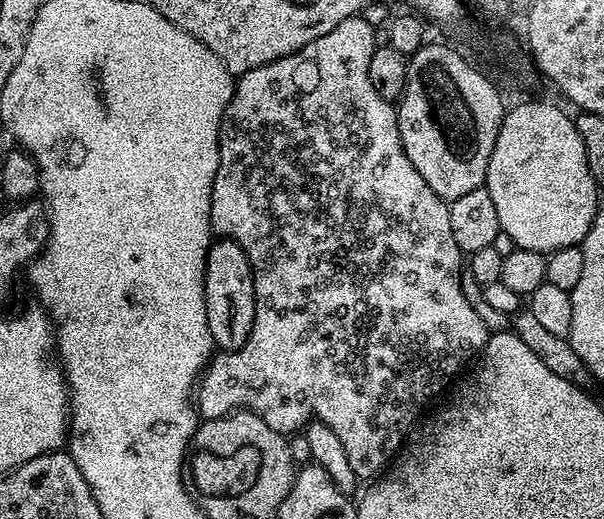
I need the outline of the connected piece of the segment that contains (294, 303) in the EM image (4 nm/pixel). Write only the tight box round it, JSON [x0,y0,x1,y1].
[197,16,489,480]

